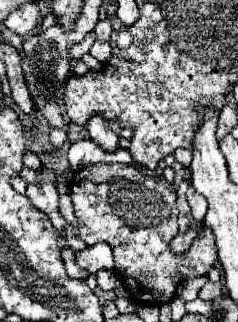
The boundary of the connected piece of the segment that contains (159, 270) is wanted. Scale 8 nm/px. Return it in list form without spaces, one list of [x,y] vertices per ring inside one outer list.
[[[96,163],[96,165],[88,165],[88,167],[72,173],[70,197],[72,197],[74,213],[78,217],[80,239],[86,241],[88,245],[104,241],[112,247],[115,261],[114,270],[120,274],[126,289],[130,291],[130,295],[134,297],[136,303],[162,305],[162,303],[172,301],[180,281],[208,275],[208,271],[214,267],[214,263],[218,259],[214,235],[207,226],[202,231],[202,235],[198,235],[194,239],[194,243],[188,251],[176,255],[170,249],[170,241],[178,235],[176,191],[164,177],[144,175],[140,169],[136,169],[132,165],[124,165],[124,163]]]

